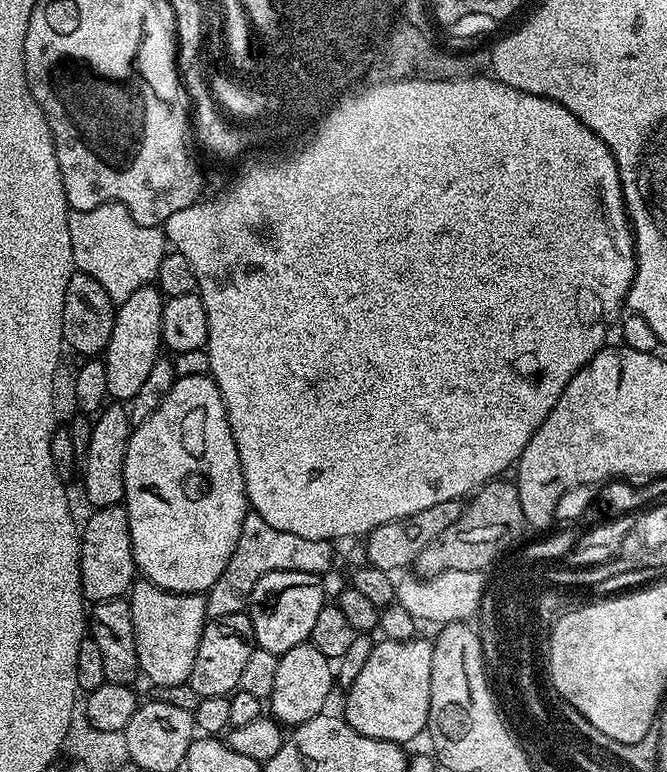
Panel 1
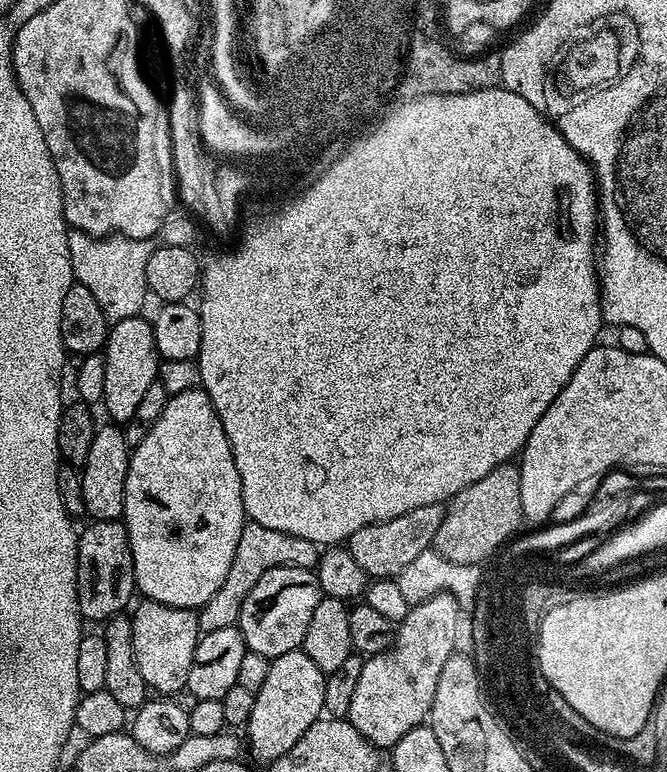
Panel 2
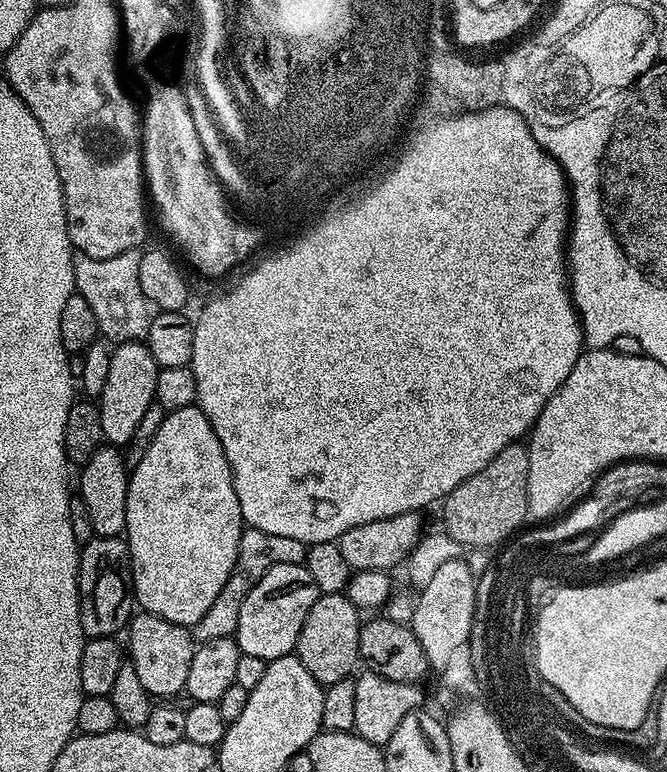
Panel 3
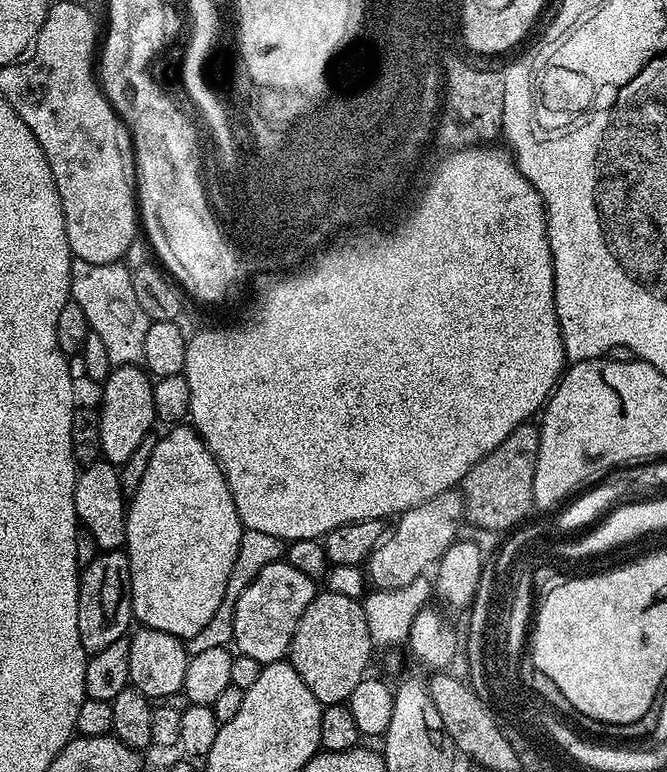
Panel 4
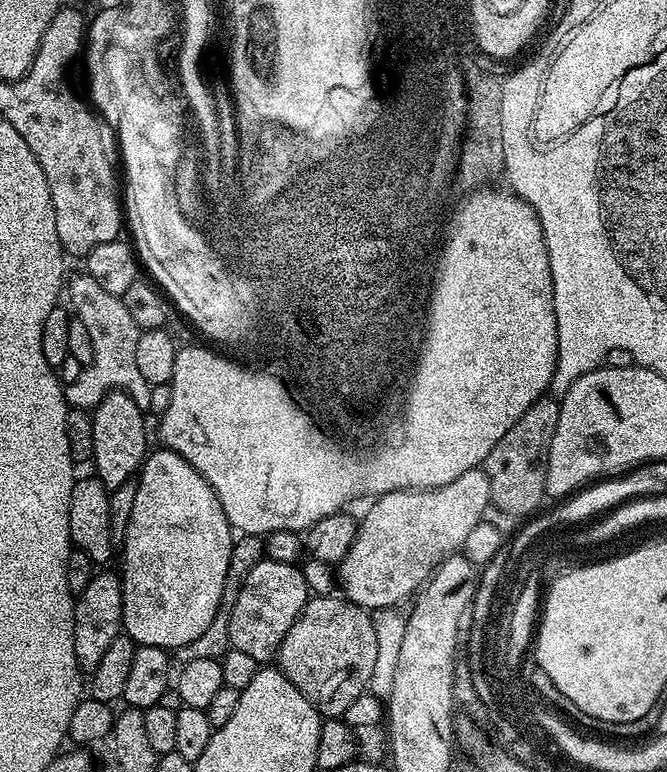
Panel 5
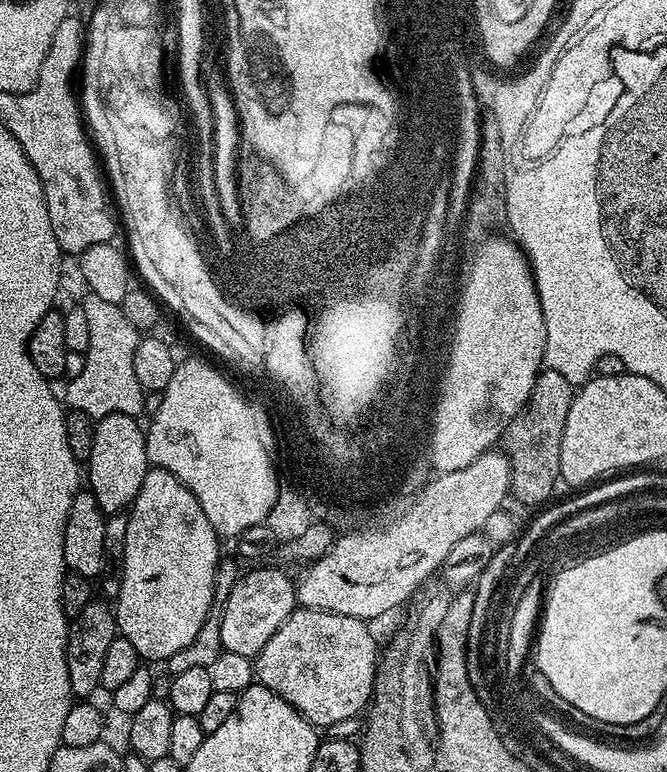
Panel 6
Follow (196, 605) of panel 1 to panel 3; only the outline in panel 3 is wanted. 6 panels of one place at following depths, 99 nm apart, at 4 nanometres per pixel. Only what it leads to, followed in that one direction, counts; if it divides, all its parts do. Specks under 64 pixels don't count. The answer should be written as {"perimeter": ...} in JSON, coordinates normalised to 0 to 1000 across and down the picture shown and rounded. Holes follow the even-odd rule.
{"perimeter":[[[220,795],[199,797],[190,815],[192,834],[189,829],[189,845],[201,868],[207,868],[207,880],[213,889],[219,889],[222,900],[229,904],[258,904],[252,902],[271,900],[279,889],[279,873],[285,873],[285,858],[289,847],[294,846],[295,835],[291,833],[288,820],[277,810],[249,806],[249,801],[237,801]]]}

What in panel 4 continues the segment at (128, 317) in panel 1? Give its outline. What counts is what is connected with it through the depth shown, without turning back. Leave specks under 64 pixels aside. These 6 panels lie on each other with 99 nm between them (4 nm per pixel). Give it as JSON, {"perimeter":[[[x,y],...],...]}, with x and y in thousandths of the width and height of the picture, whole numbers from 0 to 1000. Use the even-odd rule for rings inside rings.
{"perimeter":[[[183,472],[169,475],[153,495],[147,532],[151,549],[150,591],[162,600],[181,602],[207,583],[213,567],[229,558],[228,549],[235,548],[231,531],[229,494],[223,483],[210,472]]]}

